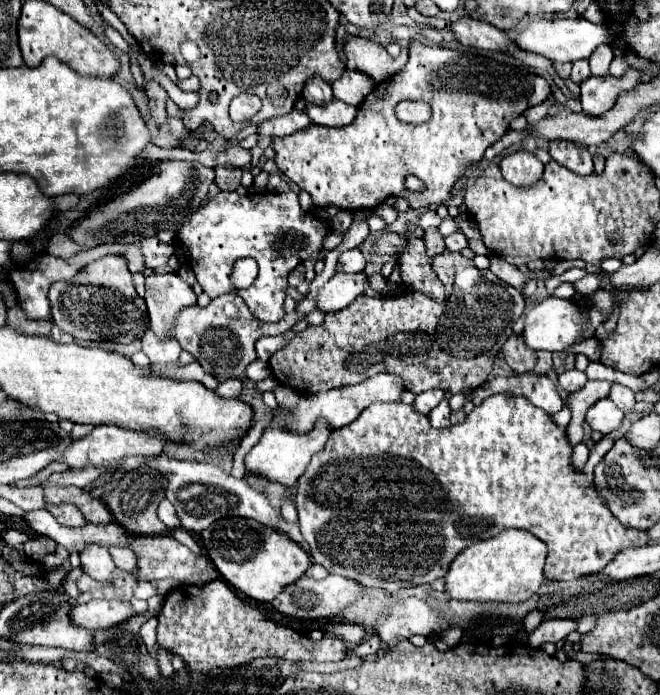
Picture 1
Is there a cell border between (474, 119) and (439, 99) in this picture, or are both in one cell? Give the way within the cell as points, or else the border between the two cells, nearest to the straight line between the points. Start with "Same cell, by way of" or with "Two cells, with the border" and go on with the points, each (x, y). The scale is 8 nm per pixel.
Same cell, by way of (457, 110)

